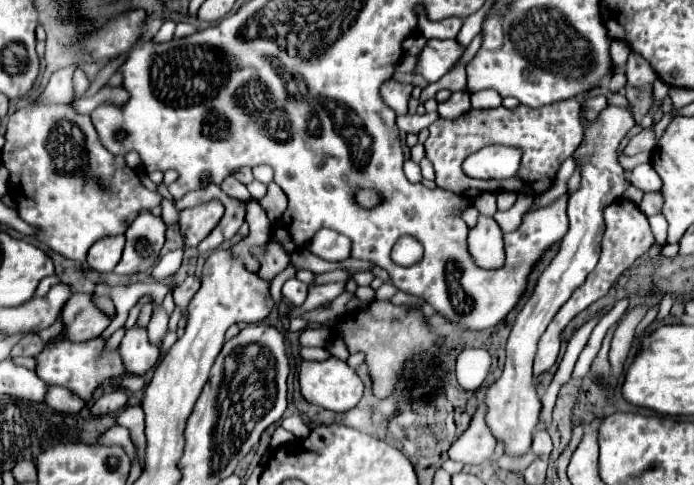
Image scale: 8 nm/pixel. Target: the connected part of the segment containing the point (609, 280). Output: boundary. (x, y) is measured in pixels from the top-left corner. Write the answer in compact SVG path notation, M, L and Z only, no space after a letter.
M619 199L614 201L611 205L604 209L604 223L605 231L603 232L603 239L601 241L601 257L599 257L599 263L597 267L587 275L585 283L573 291L571 299L559 309L559 313L555 315L555 319L549 323L547 331L543 333L541 341L539 341L539 351L537 351L537 357L535 357L535 369L533 373L535 375L541 375L545 371L549 371L555 361L557 361L557 355L559 355L559 345L561 345L561 333L563 329L569 325L569 321L581 313L583 309L587 309L591 303L595 303L597 299L605 297L607 291L611 289L611 285L615 283L615 279L627 269L631 267L631 263L641 257L643 253L649 251L649 247L655 243L653 239L653 233L651 233L651 227L649 227L649 221L647 217L641 213L641 209L637 205L633 205L631 201L627 199Z

